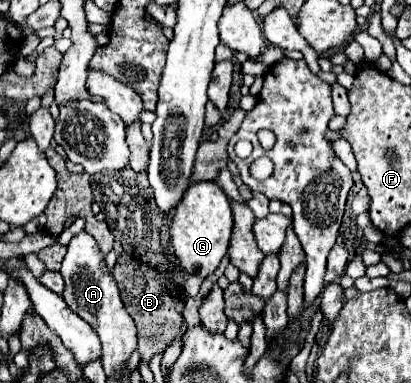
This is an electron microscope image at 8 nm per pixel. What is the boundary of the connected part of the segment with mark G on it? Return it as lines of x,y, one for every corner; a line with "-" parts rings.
199,181
191,185
183,201
175,209
173,225
171,225
171,245
175,255
181,261
181,267
189,275
211,275
221,259
227,255
229,239
233,229
233,213
231,213
231,201
225,195
225,191
215,181

